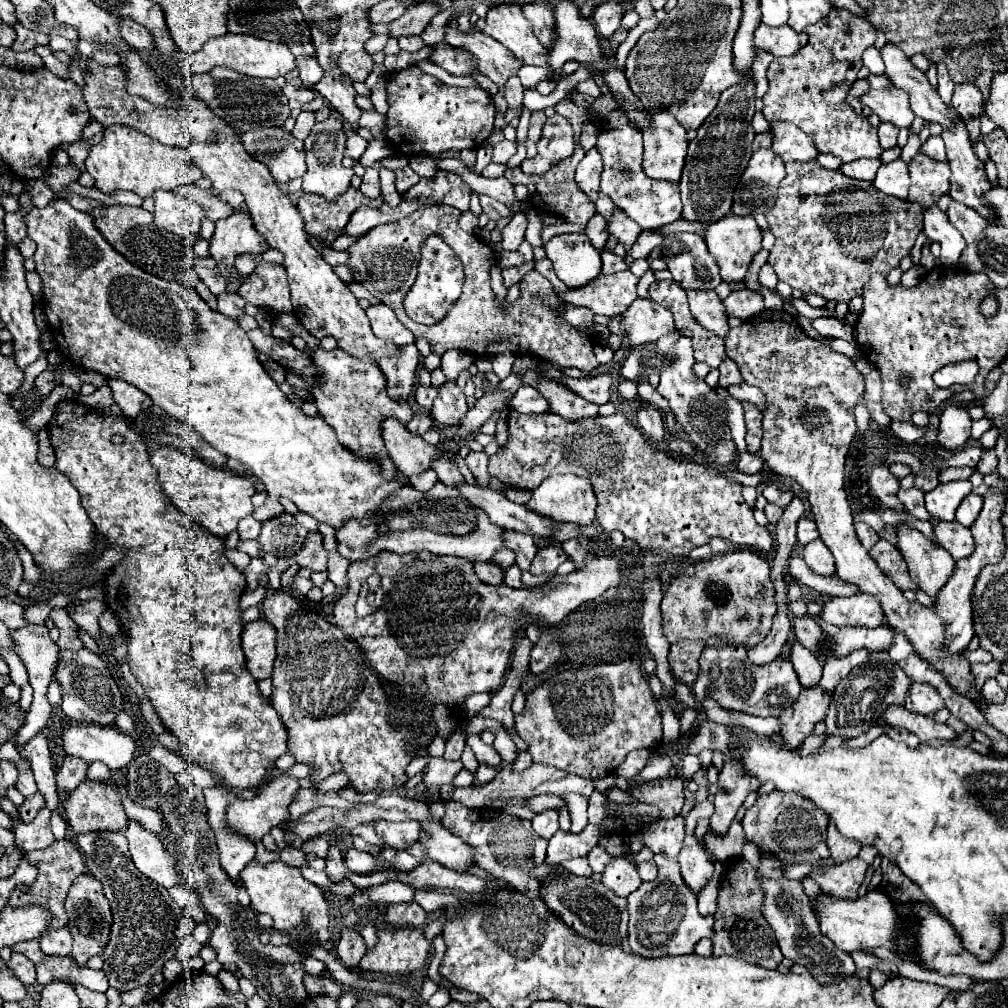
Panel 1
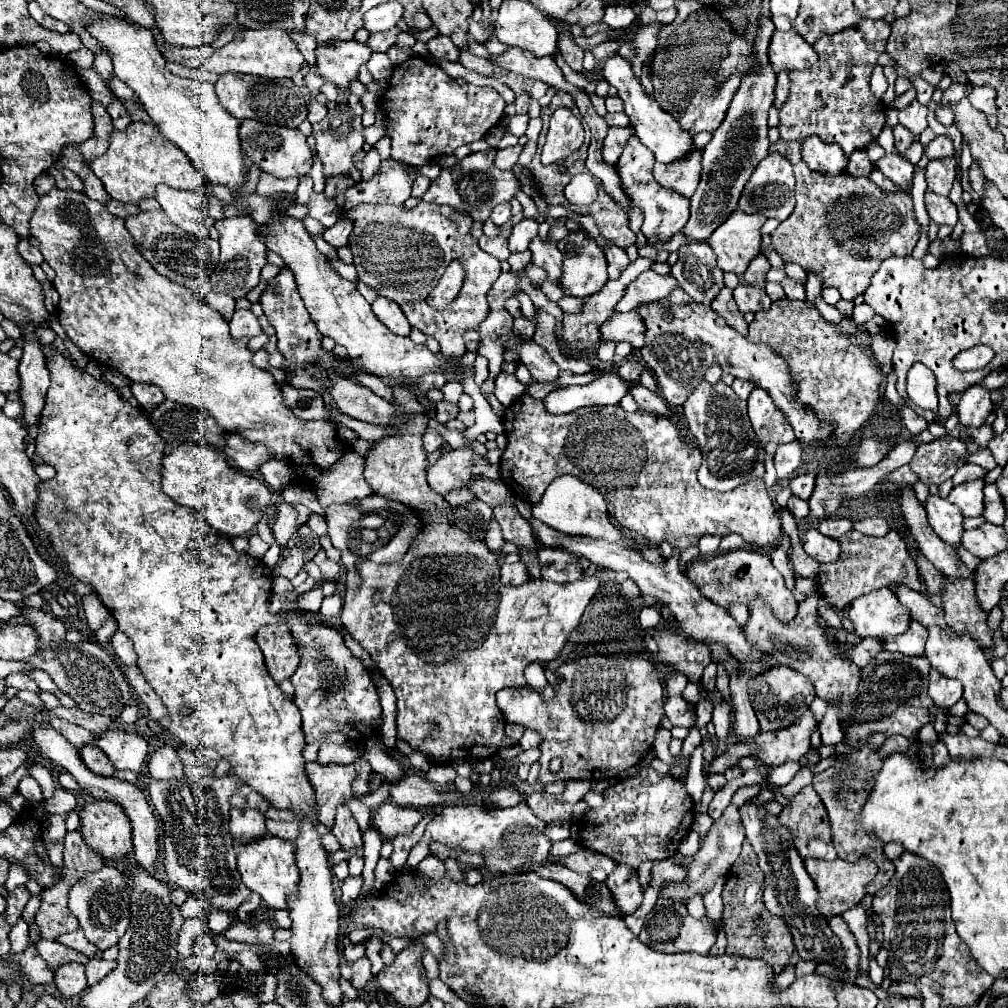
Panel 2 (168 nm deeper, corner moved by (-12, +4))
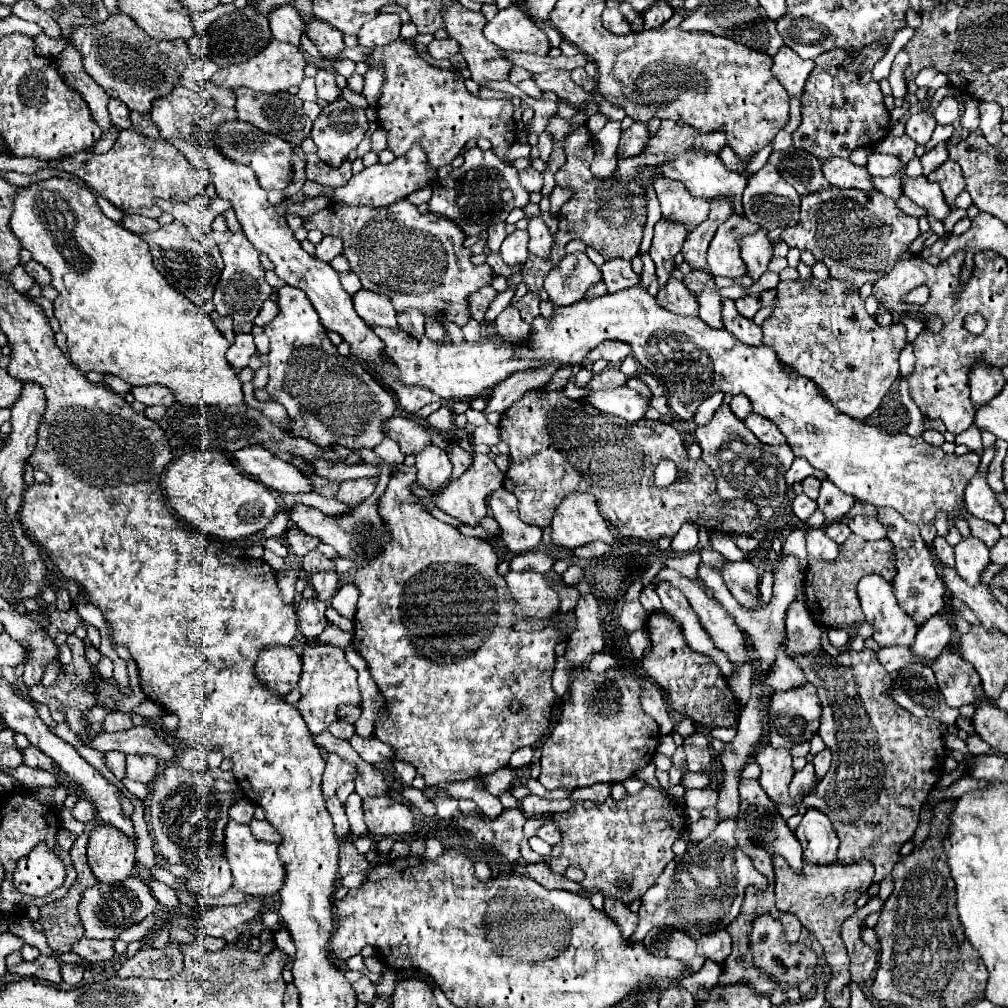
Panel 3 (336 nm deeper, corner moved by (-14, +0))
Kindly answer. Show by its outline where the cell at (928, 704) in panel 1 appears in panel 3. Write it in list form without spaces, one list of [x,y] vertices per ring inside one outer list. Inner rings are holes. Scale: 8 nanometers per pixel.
[[[940,654],[934,664],[934,674],[946,704],[960,708],[962,704],[972,704],[982,696],[980,676],[970,662],[962,662],[954,654]]]

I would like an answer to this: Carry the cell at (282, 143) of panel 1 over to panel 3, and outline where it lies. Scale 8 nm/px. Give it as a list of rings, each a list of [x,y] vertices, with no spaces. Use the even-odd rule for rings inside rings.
[[[242,120],[222,122],[214,130],[214,134],[208,138],[208,142],[212,146],[216,146],[222,156],[252,168],[258,178],[258,184],[264,190],[284,190],[294,180],[294,172],[290,170],[290,158],[294,156],[292,146],[286,144],[282,138],[276,138],[272,134],[266,134],[266,132],[254,128],[248,122],[242,122]]]

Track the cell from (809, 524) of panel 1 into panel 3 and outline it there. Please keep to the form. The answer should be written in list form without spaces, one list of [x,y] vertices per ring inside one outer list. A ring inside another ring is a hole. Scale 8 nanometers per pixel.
[[[832,522],[826,526],[826,534],[836,542],[836,544],[844,544],[844,540],[850,536],[850,528],[844,522]]]

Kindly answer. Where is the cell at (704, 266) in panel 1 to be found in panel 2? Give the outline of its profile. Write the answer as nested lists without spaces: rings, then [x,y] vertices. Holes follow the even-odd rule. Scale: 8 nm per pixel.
[[[708,242],[680,246],[678,262],[672,266],[672,276],[678,280],[680,288],[700,304],[710,304],[724,288],[724,272],[718,268]]]

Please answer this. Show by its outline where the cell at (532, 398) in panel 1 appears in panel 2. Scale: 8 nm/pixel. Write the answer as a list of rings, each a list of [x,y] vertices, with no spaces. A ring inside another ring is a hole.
[[[608,372],[596,378],[592,384],[568,386],[550,392],[544,398],[544,408],[550,414],[558,416],[574,412],[582,406],[608,406],[608,404],[616,406],[626,392],[628,384],[624,384],[624,380],[620,380],[620,376],[616,376],[614,372]]]

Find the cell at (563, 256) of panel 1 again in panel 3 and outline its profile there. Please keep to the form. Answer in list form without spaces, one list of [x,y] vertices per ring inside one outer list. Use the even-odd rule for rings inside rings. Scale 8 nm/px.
[[[584,252],[566,254],[554,270],[544,278],[544,290],[556,306],[574,304],[574,300],[582,300],[586,290],[602,280],[600,270]]]

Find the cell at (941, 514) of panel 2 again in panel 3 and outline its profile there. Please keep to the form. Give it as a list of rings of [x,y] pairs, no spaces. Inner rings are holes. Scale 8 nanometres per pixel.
[[[974,536],[960,540],[958,546],[954,546],[956,552],[956,572],[968,586],[980,584],[980,578],[990,564],[988,548]]]

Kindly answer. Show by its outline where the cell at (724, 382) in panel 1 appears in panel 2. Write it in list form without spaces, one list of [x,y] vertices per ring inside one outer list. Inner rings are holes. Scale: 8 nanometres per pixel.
[[[736,378],[734,384],[732,384],[732,390],[736,392],[736,396],[740,400],[746,400],[750,396],[750,392],[754,390],[754,384],[750,380],[742,380],[742,378]]]

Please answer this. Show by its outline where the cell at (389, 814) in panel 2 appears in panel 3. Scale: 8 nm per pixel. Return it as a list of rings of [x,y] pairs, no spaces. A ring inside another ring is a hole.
[[[390,796],[364,798],[364,822],[370,834],[390,836],[390,834],[408,834],[412,832],[412,810],[408,804],[402,804]]]

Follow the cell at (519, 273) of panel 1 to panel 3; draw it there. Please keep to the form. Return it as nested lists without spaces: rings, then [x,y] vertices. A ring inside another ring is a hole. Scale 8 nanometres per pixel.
[[[482,286],[478,292],[472,292],[468,296],[468,308],[470,316],[478,322],[484,322],[484,312],[490,306],[490,302],[496,298],[496,290],[492,286]]]

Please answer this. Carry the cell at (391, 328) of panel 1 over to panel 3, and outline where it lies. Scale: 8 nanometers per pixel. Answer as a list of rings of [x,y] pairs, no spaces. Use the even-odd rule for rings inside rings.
[[[358,290],[354,296],[354,308],[358,312],[358,316],[368,324],[368,326],[386,326],[386,328],[396,328],[396,310],[390,304],[390,300],[386,300],[386,296],[378,294],[378,292],[366,292],[366,290]]]

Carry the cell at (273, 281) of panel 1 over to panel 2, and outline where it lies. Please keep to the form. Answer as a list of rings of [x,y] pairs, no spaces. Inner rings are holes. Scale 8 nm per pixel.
[[[282,268],[280,274],[270,280],[268,288],[260,296],[260,304],[262,304],[264,314],[268,316],[270,324],[276,330],[278,350],[286,358],[284,370],[288,372],[286,378],[288,378],[288,382],[292,386],[296,386],[296,388],[312,388],[318,394],[324,394],[326,392],[326,386],[328,386],[328,382],[326,382],[328,380],[326,368],[330,368],[330,366],[340,368],[340,372],[346,374],[346,376],[352,376],[352,372],[348,368],[340,366],[330,352],[324,352],[320,348],[322,334],[318,332],[316,324],[312,324],[312,318],[308,316],[308,310],[306,310],[300,294],[296,290],[296,282],[294,282],[294,276],[292,276],[292,270],[290,268]]]

